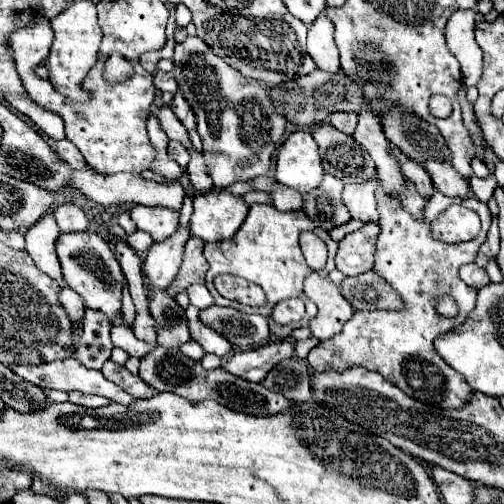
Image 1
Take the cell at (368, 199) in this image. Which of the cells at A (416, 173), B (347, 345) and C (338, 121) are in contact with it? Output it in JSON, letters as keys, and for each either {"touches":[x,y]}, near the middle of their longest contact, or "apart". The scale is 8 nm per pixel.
{"A":"apart","B":{"touches":[376,196]},"C":"apart"}

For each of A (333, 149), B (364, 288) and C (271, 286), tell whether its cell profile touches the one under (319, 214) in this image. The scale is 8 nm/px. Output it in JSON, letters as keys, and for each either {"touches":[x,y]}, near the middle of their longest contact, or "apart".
{"A":{"touches":[335,176]},"B":"apart","C":{"touches":[310,220]}}

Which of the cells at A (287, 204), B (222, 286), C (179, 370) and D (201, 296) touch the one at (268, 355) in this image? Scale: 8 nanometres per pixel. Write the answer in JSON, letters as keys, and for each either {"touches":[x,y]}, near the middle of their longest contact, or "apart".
{"A":"apart","B":"apart","C":{"touches":[239,376]},"D":"apart"}

